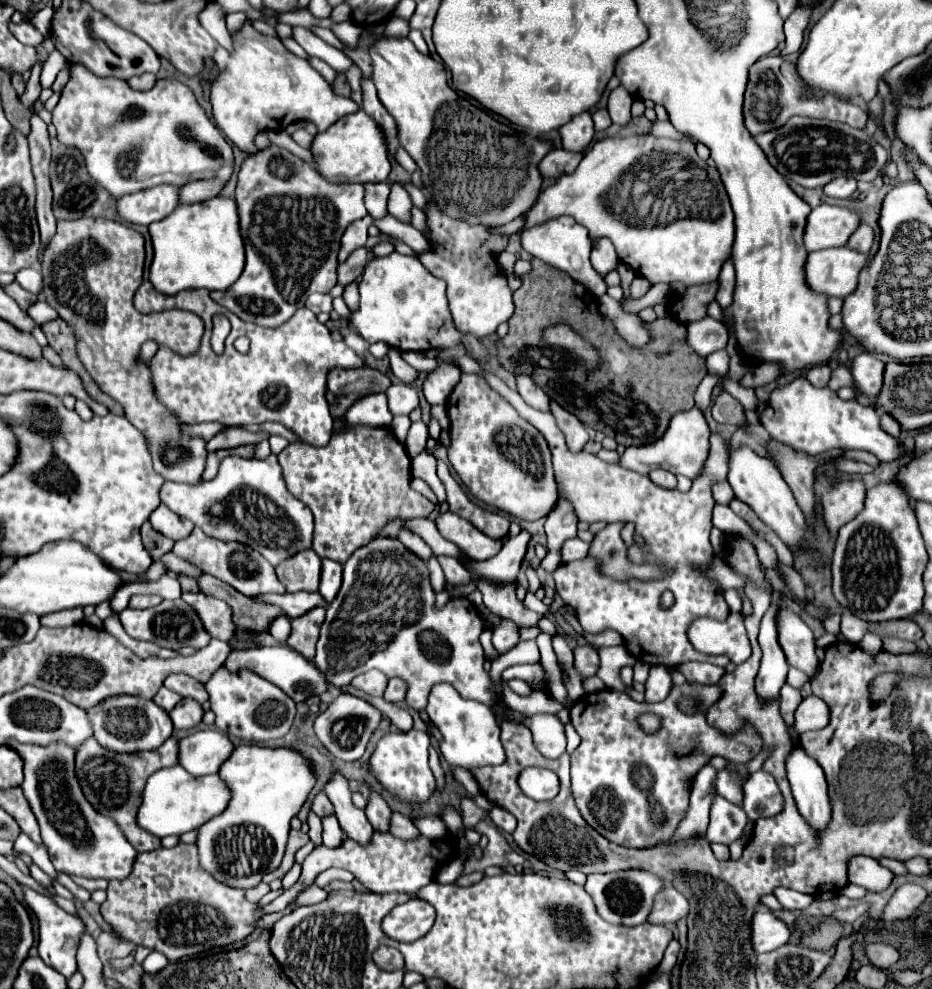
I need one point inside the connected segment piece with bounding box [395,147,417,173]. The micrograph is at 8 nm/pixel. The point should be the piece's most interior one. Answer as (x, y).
(403, 158)

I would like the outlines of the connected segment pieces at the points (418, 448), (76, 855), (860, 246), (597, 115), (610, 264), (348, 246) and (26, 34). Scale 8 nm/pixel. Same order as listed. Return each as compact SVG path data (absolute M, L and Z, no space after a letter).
M422 420L412 423L404 443L410 458L414 458L425 449L428 436L428 427Z
M8 740L6 746L16 750L24 762L24 782L20 788L40 824L42 840L48 848L54 868L58 872L68 872L84 878L128 878L138 852L128 842L116 820L96 812L86 800L74 772L76 748L64 742L36 746L20 744L16 740Z
M862 224L862 226L852 234L852 238L848 240L848 246L850 246L850 248L860 250L860 252L864 252L864 254L870 252L872 244L874 244L874 230L872 230L872 226L868 226L868 224Z
M596 110L596 112L592 112L592 120L594 120L594 128L598 132L600 130L606 130L612 124L612 120L608 116L608 110Z
M600 238L600 242L592 242L592 244L594 244L592 254L590 254L592 268L604 278L608 272L612 272L618 266L616 250L612 242L608 242L608 238Z
M362 218L362 220L356 220L352 222L352 226L348 226L348 230L344 232L344 238L342 238L342 246L340 246L340 262L346 262L346 258L360 246L366 244L366 230L368 230L368 222L372 218Z
M10 22L10 30L12 30L12 34L14 34L22 44L38 46L38 44L44 42L44 36L42 36L32 24L26 24L26 22L22 22L22 24L12 24L12 22Z

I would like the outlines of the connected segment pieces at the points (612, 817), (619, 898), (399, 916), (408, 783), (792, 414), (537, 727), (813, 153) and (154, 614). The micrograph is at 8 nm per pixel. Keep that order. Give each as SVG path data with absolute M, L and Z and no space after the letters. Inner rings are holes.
M686 682L682 686L672 686L666 700L656 704L646 702L634 702L628 694L616 692L616 690L602 690L594 694L584 694L578 702L570 708L572 726L582 738L580 746L570 754L571 759L571 791L576 800L576 806L582 814L582 818L604 838L610 842L622 844L626 848L652 848L658 842L666 842L674 836L674 826L682 822L686 816L688 804L690 804L690 790L692 790L692 777L709 763L715 756L722 756L728 761L733 761L738 766L750 762L763 749L762 736L748 724L744 724L736 734L724 734L712 726L706 724L704 714L682 714L676 708L676 700L682 696L694 696L700 700L702 708L714 704L722 698L720 686L706 686L698 682ZM642 712L654 712L662 714L662 728L658 734L642 734L640 726L636 724L636 718ZM654 800L662 806L662 810L654 810Z
M620 870L610 874L590 874L584 888L592 896L598 914L610 924L622 926L638 926L648 918L648 908L652 908L654 896L660 892L664 884L654 874L644 870Z
M410 900L402 906L396 906L382 920L382 930L388 938L398 942L414 942L428 934L434 924L434 908L424 900Z
M420 730L386 734L378 742L376 750L372 752L368 770L382 784L382 788L394 794L400 802L422 806L428 802L428 798L436 790L436 780L428 766L428 746L430 746L430 738L426 732L420 732Z
M798 376L772 392L760 414L760 422L772 438L788 442L790 446L796 446L796 450L804 450L808 454L822 454L832 448L850 448L868 450L882 462L894 462L906 456L902 444L880 428L880 418L872 406L860 406L856 400L844 402L828 386L814 388L804 376Z
M534 714L526 720L526 726L532 732L536 750L550 760L556 760L566 750L564 724L554 714Z
M794 116L786 122L784 128L758 134L754 140L782 176L804 188L824 186L838 174L868 182L874 180L886 166L886 150L876 140L866 136L864 130L822 118Z
M164 600L162 604L154 606L154 608L146 608L146 610L136 610L136 608L126 608L118 614L124 630L136 638L136 640L146 640L146 642L154 642L162 648L172 648L178 650L182 646L192 646L192 648L204 648L210 638L208 632L200 626L200 618L196 618L196 612L192 610L192 606L188 606L186 602L178 600Z

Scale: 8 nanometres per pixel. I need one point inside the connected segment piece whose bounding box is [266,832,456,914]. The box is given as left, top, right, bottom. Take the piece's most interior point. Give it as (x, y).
(387, 865)

